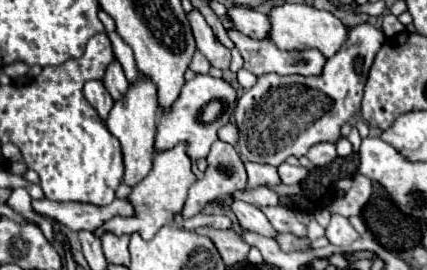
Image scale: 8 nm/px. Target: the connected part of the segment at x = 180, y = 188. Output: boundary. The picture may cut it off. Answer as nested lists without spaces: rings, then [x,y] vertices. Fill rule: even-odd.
[[[180,142],[178,146],[174,146],[170,150],[156,152],[150,174],[140,184],[136,184],[128,196],[130,204],[134,206],[134,216],[130,216],[130,218],[114,216],[114,218],[110,218],[110,222],[104,222],[102,226],[98,226],[98,230],[94,230],[92,234],[96,238],[100,238],[106,230],[110,230],[112,234],[128,234],[128,236],[138,232],[142,238],[150,240],[162,226],[170,224],[170,218],[174,218],[174,214],[178,214],[178,210],[182,210],[188,188],[194,182],[196,182],[196,174],[192,172],[192,162],[190,162],[190,156],[186,154],[186,142]]]

